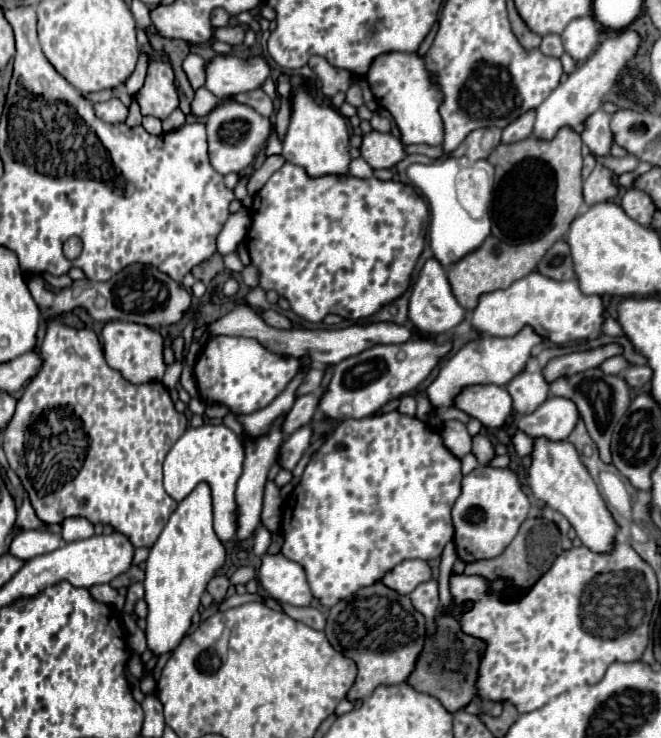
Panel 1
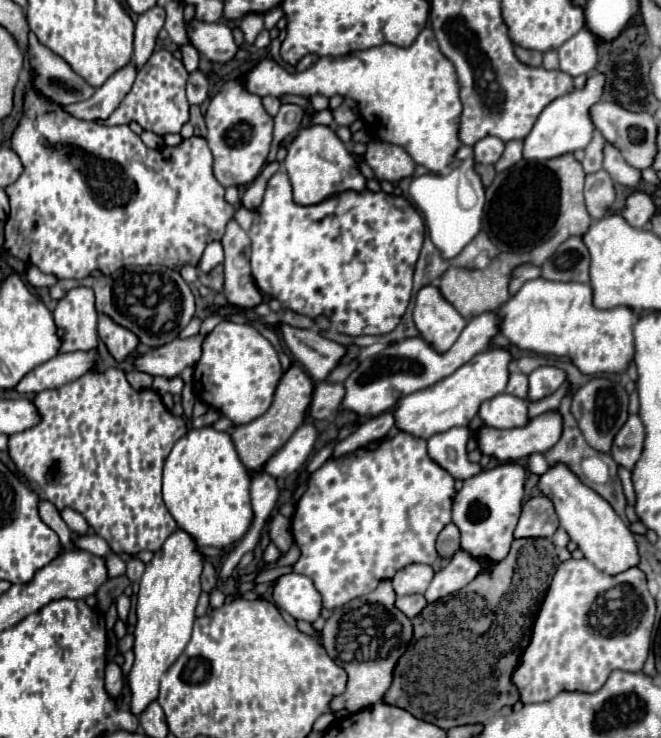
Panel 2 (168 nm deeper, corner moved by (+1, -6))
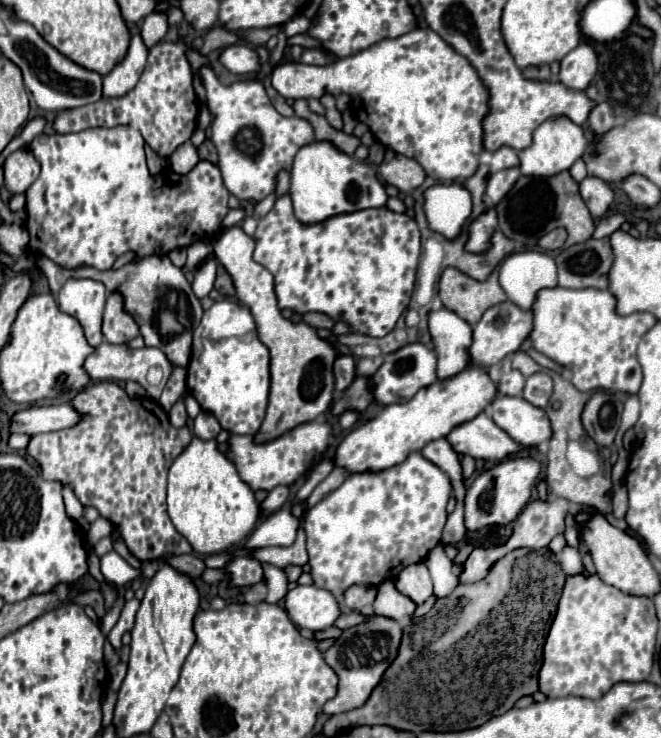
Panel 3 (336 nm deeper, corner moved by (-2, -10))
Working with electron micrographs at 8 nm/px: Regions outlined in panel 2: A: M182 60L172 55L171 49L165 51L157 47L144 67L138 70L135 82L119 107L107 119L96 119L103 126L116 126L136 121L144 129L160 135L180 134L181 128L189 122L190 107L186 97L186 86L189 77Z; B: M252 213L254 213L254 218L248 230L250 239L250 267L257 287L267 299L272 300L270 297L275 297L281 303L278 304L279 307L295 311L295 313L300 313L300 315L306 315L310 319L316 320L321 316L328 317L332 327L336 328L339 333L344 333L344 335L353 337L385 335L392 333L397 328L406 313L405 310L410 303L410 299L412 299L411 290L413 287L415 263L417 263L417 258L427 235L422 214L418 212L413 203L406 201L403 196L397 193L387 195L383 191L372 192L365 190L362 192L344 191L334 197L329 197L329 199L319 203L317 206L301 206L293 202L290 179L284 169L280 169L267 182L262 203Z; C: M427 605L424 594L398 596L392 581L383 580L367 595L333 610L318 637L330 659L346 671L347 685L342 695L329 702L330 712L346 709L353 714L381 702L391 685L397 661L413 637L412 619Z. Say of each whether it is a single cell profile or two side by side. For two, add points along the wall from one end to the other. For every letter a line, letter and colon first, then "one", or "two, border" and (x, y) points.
A: one
B: one
C: two, border (397, 595), (394, 599), (395, 605), (411, 619)

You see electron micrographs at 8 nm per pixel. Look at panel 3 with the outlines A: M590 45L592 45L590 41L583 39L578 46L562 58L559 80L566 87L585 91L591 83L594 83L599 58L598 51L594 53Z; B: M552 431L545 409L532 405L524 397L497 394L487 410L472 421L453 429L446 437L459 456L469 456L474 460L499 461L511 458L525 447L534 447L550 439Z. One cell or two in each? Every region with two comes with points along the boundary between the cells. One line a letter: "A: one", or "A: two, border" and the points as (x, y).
A: one
B: two, border (486, 411), (494, 422), (524, 447)

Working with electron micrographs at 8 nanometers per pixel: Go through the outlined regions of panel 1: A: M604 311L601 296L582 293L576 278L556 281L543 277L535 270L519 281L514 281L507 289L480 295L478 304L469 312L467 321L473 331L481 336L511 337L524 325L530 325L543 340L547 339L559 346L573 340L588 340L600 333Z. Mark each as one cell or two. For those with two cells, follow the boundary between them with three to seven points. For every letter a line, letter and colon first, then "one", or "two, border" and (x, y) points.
A: one

